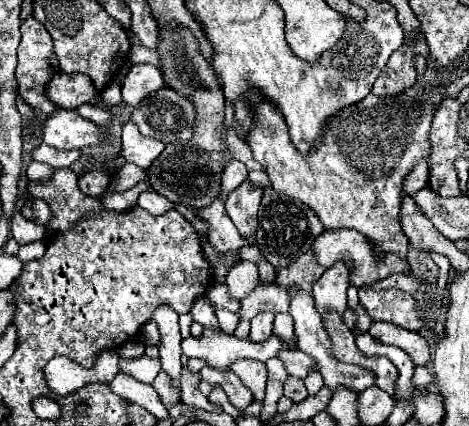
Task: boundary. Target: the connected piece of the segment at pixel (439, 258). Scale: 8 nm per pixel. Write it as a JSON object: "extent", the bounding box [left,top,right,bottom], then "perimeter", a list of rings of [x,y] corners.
{"extent":[427,250,451,294],"perimeter":[[[429,250],[427,254],[429,254],[429,258],[439,266],[439,284],[443,286],[441,294],[445,294],[445,286],[447,286],[447,272],[449,272],[449,268],[451,268],[451,262],[449,262],[449,258],[445,258],[443,254],[437,254],[437,252],[433,252],[433,250]]]}

